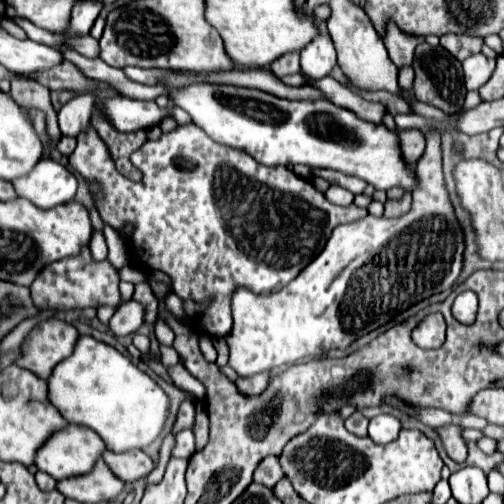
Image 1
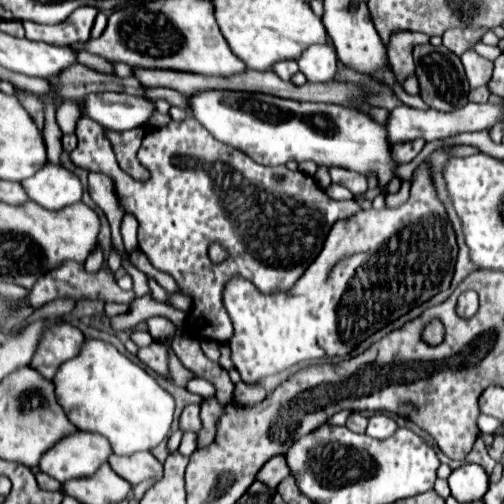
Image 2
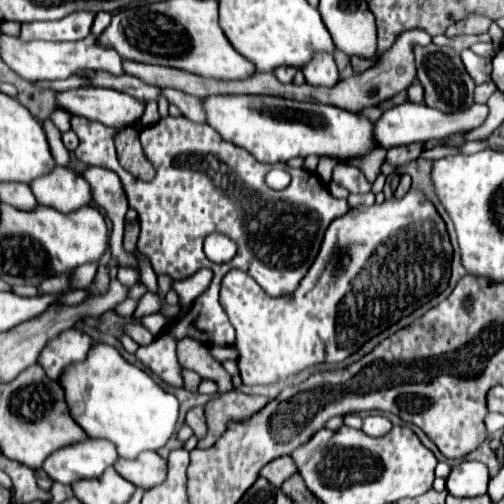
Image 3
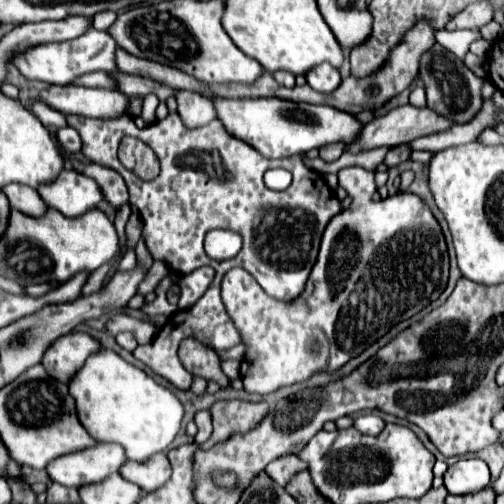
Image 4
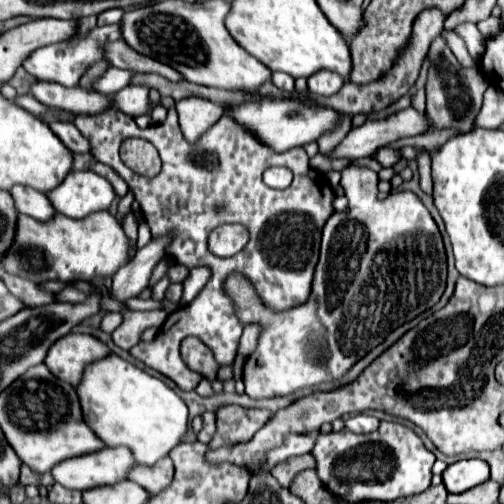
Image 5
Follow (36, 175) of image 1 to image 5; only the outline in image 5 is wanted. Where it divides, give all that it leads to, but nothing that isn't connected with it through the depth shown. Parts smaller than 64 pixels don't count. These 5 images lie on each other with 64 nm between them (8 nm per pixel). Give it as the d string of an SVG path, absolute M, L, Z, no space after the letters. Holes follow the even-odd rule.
M90 170L68 172L64 182L52 192L46 192L46 196L52 200L52 206L68 218L84 218L92 212L108 210L116 198L112 186Z

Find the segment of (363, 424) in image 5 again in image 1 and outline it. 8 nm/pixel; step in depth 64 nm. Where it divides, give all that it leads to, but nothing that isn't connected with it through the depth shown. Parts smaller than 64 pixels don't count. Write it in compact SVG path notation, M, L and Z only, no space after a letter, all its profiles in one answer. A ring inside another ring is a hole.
M380 414L380 416L374 416L370 420L370 426L368 426L368 436L376 442L376 444L388 444L392 440L396 440L398 432L400 432L400 420L392 414Z

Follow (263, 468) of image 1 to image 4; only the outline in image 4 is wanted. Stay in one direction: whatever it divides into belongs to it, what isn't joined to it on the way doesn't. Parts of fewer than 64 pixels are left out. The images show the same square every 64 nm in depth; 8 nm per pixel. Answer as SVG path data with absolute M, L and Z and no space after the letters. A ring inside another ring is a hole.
M290 454L290 456L282 456L282 458L270 462L270 464L264 468L264 472L266 472L276 484L280 484L280 486L286 486L288 480L290 480L296 472L300 472L300 470L306 470L306 464L304 464L302 460L298 460L296 456L292 456L292 454Z

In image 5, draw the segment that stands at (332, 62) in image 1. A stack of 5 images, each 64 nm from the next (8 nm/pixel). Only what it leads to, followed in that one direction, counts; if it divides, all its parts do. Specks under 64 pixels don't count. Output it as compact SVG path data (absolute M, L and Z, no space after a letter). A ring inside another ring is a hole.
M316 72L316 76L308 78L308 88L320 96L336 94L342 88L342 84L344 78L336 76L336 72Z

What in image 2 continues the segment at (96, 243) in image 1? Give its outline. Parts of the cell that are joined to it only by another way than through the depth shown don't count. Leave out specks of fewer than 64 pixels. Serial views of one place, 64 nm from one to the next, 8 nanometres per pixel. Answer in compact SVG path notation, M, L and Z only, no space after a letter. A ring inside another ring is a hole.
M100 246L100 248L96 248L96 252L92 252L92 256L88 256L86 270L90 273L97 272L102 266L102 260L104 260L104 252L102 252L102 246Z

